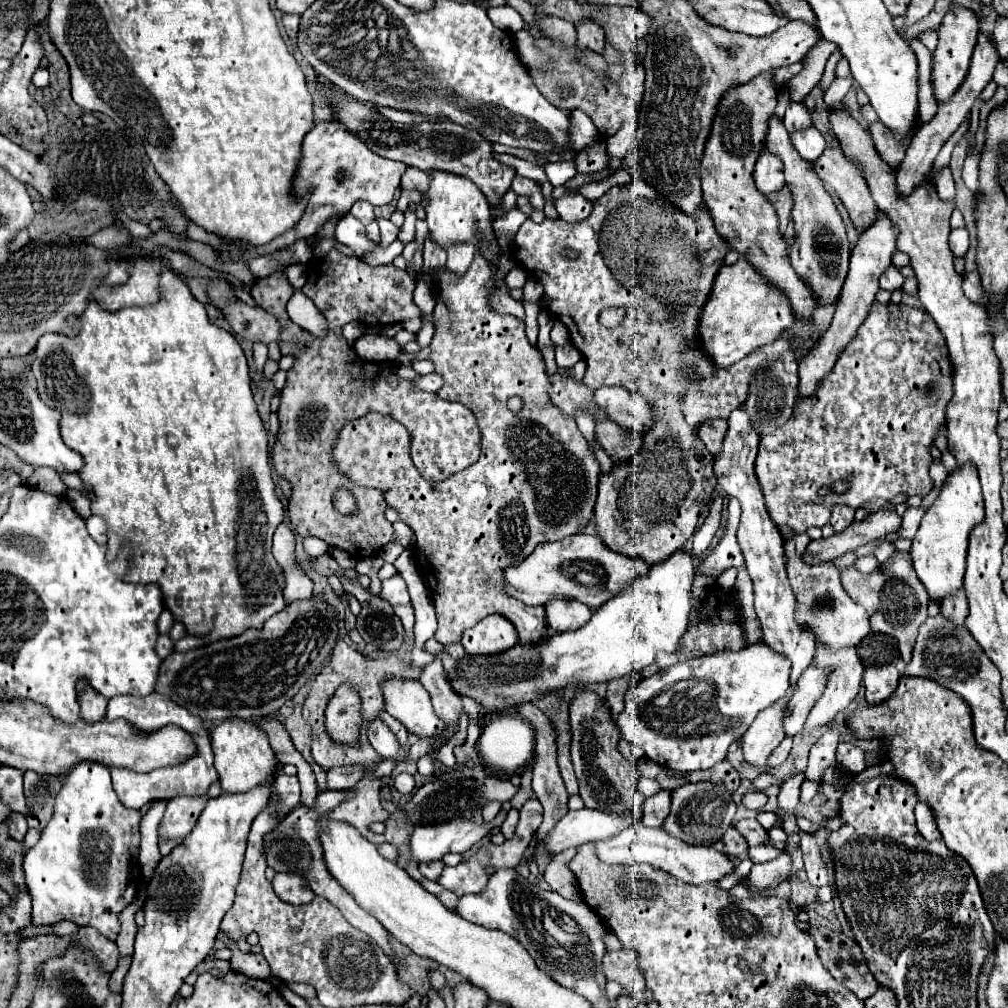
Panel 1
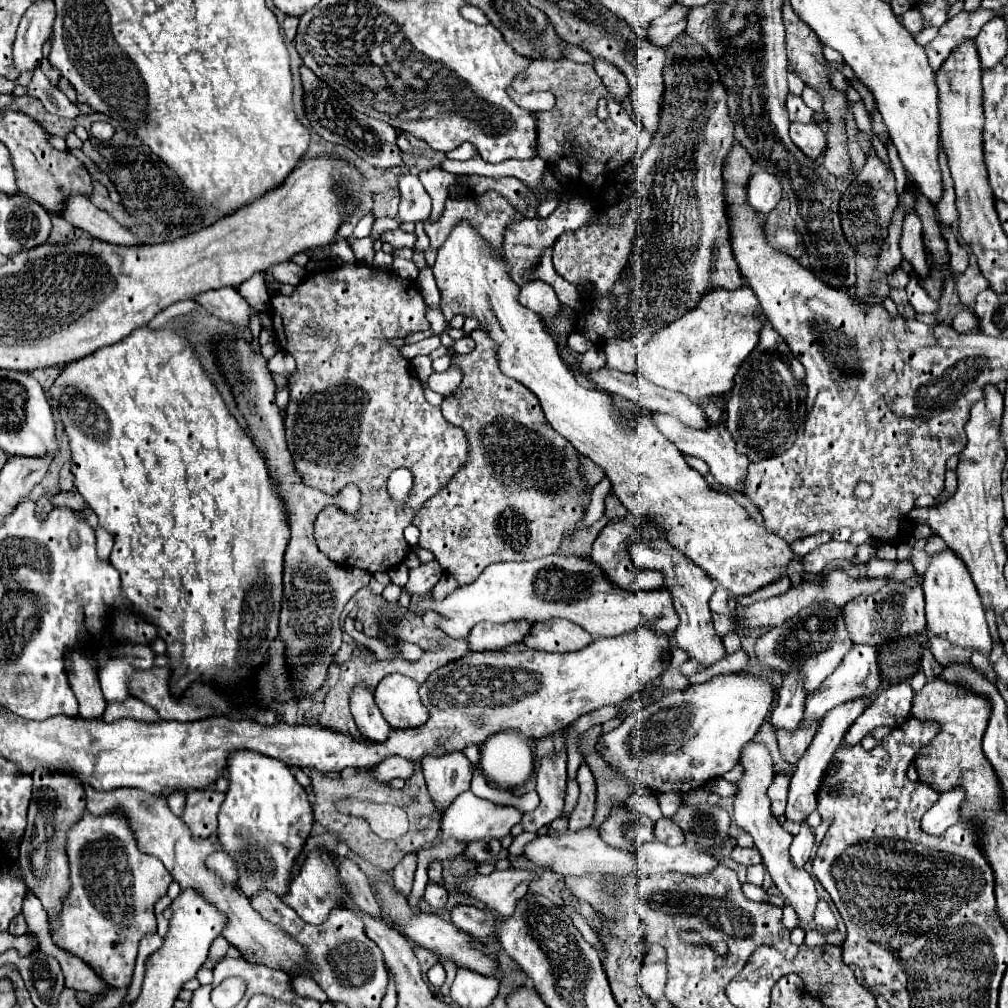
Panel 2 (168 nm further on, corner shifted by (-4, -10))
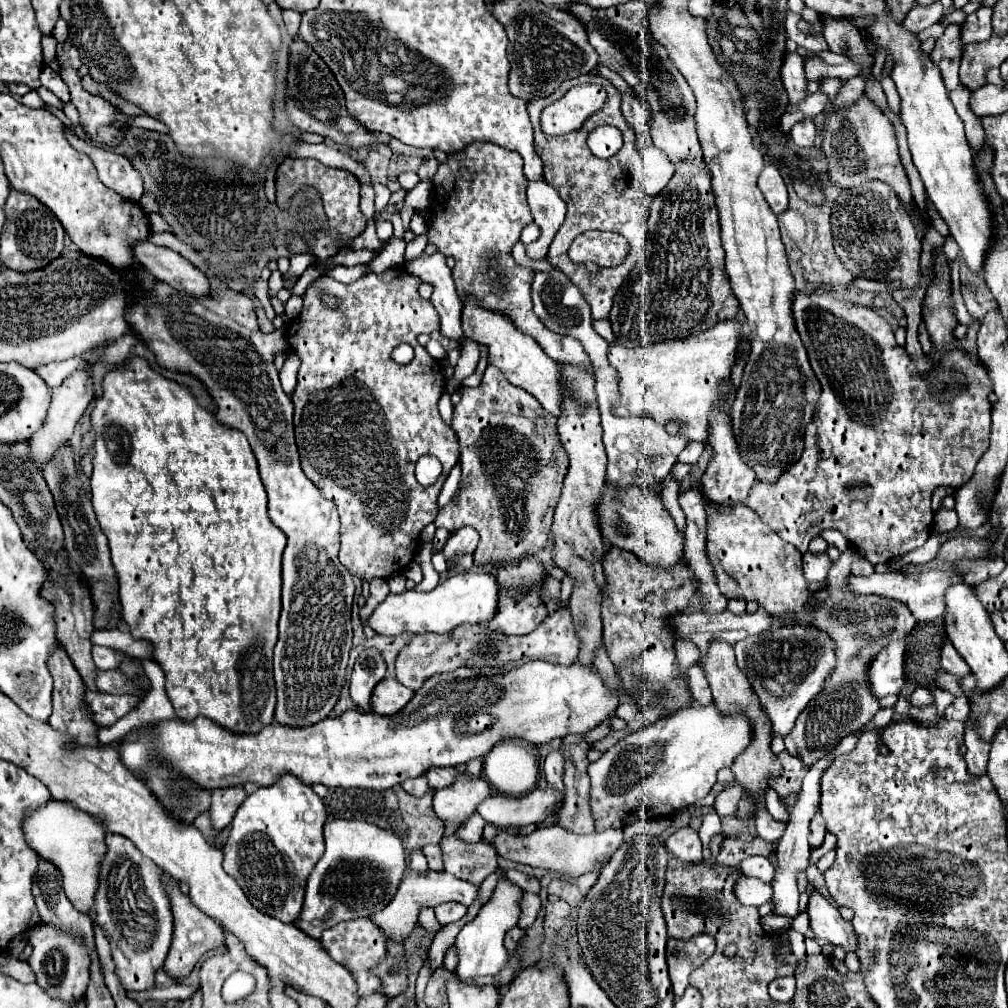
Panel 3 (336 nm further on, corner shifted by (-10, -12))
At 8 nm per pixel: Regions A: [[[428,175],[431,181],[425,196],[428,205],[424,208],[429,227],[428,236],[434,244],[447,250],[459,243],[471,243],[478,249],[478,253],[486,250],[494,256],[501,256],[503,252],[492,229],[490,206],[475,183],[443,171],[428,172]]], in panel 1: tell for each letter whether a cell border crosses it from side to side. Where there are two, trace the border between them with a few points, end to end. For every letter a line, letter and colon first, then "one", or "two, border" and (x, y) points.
A: one

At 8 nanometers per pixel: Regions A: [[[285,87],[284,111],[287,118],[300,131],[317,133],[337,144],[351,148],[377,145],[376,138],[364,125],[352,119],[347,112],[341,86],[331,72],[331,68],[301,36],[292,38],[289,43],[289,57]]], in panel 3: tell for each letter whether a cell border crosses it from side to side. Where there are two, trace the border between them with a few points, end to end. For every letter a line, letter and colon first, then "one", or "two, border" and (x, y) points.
A: one

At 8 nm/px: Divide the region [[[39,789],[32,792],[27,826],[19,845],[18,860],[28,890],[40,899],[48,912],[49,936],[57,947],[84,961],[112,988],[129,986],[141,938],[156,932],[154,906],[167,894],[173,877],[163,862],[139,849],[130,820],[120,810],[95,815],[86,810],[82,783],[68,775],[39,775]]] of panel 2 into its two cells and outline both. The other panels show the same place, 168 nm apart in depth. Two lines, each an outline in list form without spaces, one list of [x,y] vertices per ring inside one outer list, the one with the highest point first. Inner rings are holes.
[[[39,775],[39,789],[32,792],[29,803],[27,826],[19,845],[18,860],[23,871],[23,880],[28,890],[40,899],[48,913],[58,912],[63,898],[70,890],[69,864],[64,841],[67,830],[86,811],[86,795],[82,783],[68,775]]]
[[[108,810],[99,815],[84,811],[82,817],[67,830],[64,846],[69,864],[70,890],[63,898],[60,910],[48,914],[49,936],[57,947],[79,957],[110,987],[129,986],[139,942],[147,933],[156,932],[155,903],[167,894],[174,879],[163,862],[139,849],[130,820],[120,810]]]

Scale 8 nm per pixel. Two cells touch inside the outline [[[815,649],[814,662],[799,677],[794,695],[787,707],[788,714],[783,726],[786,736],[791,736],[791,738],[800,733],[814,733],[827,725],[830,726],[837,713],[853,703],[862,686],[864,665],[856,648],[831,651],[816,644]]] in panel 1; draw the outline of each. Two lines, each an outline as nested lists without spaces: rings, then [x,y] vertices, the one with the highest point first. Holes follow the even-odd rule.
[[[816,644],[816,653],[814,655],[814,665],[816,667],[831,667],[834,668],[834,672],[826,685],[826,691],[824,691],[818,702],[811,709],[811,712],[804,724],[803,733],[814,733],[818,729],[823,729],[825,726],[830,726],[835,720],[835,716],[839,711],[843,711],[845,707],[849,707],[850,703],[853,703],[855,697],[859,693],[859,688],[862,686],[862,676],[864,673],[864,665],[861,662],[861,658],[857,653],[856,648],[846,648],[846,650],[831,651],[826,650],[824,646]]]
[[[814,663],[803,671],[796,683],[794,695],[787,707],[788,714],[783,722],[786,736],[793,738],[803,733],[804,724],[811,709],[826,691],[826,685],[832,672],[834,668],[816,667]]]

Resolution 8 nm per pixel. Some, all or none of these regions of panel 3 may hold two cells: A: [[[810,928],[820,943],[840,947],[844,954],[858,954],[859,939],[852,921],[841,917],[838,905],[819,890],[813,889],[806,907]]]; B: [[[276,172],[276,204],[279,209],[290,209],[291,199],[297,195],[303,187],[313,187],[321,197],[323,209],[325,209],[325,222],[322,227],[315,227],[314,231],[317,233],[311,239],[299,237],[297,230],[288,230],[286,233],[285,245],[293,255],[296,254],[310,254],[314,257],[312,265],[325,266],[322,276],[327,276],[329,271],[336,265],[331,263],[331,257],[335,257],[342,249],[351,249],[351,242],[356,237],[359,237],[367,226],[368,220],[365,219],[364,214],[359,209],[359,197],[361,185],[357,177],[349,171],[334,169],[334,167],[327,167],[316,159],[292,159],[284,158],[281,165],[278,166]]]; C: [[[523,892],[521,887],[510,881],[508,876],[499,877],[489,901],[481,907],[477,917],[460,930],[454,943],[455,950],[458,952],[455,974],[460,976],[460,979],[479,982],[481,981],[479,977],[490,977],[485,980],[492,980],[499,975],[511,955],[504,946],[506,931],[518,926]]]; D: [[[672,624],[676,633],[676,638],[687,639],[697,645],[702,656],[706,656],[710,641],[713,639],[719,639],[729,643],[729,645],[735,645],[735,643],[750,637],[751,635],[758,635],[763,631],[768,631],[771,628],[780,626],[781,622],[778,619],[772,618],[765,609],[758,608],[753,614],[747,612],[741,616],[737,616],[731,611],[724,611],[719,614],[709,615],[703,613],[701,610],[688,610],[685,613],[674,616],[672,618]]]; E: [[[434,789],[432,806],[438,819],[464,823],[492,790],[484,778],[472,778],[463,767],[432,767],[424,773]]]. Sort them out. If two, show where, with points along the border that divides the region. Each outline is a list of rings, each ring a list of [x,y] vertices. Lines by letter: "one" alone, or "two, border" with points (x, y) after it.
A: one
B: one
C: one
D: one
E: two, border (462, 771), (456, 775), (448, 786), (434, 790)

